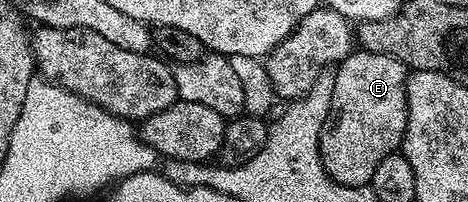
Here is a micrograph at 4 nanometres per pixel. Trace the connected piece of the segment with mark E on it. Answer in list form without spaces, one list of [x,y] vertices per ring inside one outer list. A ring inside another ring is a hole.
[[[357,48],[335,67],[335,92],[321,133],[321,163],[344,186],[369,186],[383,156],[402,149],[407,128],[405,82],[410,71],[399,60]]]

